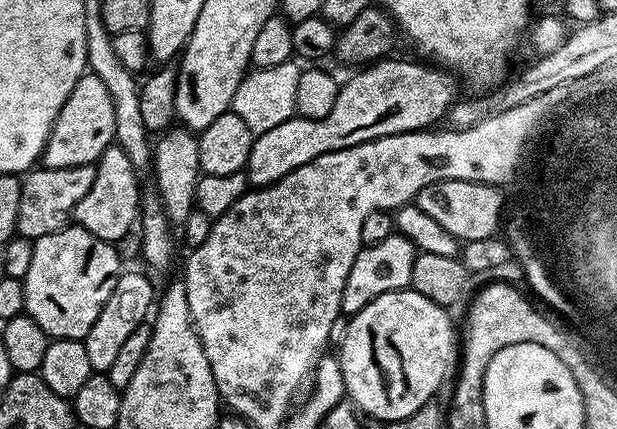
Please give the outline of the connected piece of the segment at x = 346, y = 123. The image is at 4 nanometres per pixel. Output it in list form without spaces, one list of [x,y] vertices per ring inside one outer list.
[[[385,58],[377,60],[365,67],[357,76],[346,79],[340,85],[338,102],[334,102],[334,110],[326,114],[326,118],[311,120],[305,116],[293,115],[281,125],[257,135],[252,142],[247,173],[249,185],[264,188],[275,180],[281,180],[286,174],[298,170],[306,162],[318,158],[322,154],[330,154],[334,150],[346,150],[350,146],[358,146],[362,142],[370,142],[378,138],[386,138],[403,132],[422,132],[439,125],[448,115],[448,109],[456,103],[458,80],[453,73],[428,62],[416,60],[396,60]]]

